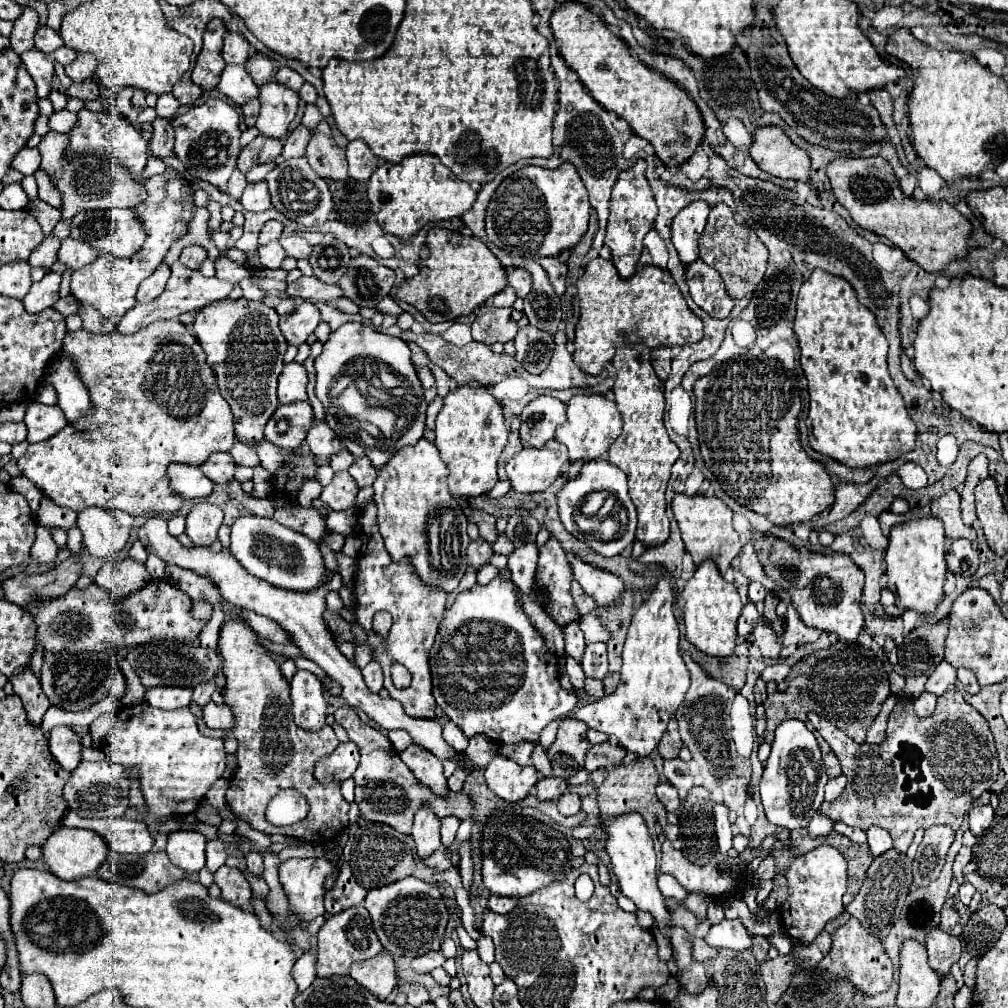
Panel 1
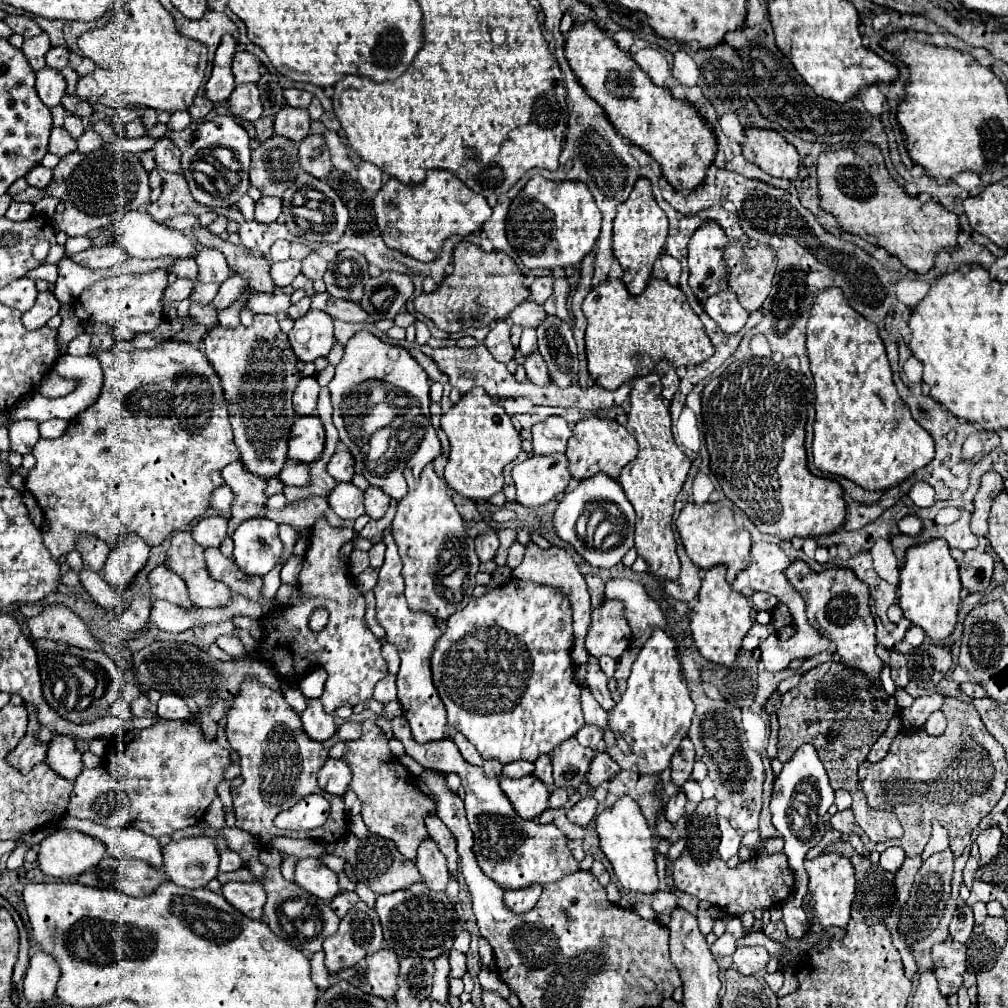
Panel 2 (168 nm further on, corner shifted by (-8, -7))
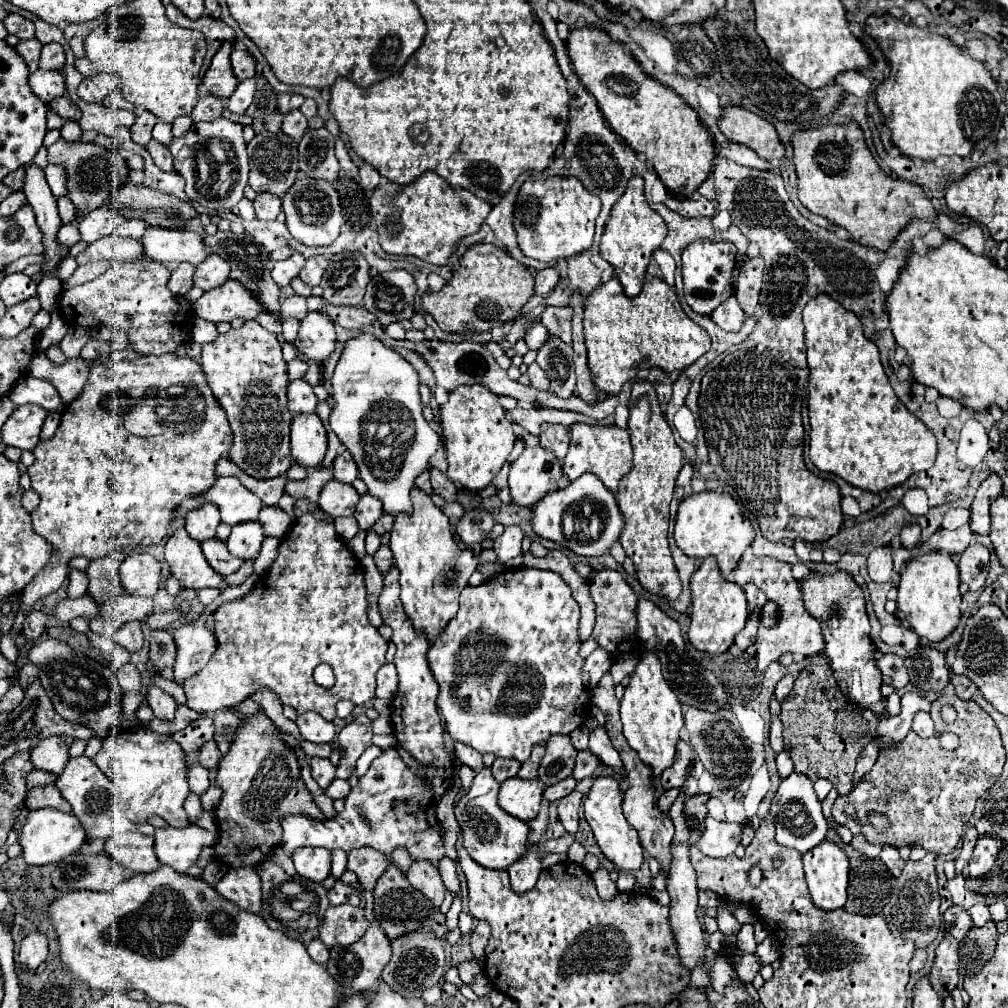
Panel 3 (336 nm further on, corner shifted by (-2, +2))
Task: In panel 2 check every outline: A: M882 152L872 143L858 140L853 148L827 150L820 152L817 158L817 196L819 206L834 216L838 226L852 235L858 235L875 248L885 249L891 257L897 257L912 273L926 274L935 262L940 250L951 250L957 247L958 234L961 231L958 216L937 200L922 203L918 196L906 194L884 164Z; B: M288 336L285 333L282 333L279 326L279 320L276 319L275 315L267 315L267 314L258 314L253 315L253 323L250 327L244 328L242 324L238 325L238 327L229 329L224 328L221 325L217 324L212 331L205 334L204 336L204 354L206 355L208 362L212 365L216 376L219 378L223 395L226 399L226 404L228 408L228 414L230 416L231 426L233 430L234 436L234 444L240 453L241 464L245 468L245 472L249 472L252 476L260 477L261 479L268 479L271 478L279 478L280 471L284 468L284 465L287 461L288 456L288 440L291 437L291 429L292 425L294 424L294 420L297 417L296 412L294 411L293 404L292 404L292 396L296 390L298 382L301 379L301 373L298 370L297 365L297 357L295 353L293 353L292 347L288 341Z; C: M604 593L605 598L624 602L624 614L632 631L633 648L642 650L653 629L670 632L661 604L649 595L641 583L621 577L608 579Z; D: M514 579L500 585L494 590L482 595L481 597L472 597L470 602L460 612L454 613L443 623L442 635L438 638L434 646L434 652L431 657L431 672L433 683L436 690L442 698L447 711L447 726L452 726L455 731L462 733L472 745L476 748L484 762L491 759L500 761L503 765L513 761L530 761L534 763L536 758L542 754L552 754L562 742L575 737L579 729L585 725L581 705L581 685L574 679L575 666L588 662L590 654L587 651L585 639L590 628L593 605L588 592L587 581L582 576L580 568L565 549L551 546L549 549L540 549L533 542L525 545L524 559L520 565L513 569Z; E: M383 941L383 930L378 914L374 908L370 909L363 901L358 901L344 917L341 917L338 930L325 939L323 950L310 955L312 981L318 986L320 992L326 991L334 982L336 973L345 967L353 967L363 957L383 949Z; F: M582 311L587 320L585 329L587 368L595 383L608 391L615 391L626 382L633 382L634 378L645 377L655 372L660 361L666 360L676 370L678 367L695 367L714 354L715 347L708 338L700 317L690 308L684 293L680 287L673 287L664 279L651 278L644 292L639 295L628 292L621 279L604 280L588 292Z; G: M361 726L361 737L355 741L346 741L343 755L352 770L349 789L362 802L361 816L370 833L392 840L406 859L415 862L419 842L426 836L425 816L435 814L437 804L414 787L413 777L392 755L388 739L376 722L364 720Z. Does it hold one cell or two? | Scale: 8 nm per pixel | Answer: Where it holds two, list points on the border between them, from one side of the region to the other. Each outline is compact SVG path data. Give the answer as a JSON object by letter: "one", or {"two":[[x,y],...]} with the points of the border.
{"A":"one","B":"one","C":"one","D":{"two":[[514,578],[553,585],[567,598],[571,606],[574,634],[570,653],[575,665]]},"E":{"two":[[323,950],[325,966],[333,977]]},"F":"one","G":"one"}

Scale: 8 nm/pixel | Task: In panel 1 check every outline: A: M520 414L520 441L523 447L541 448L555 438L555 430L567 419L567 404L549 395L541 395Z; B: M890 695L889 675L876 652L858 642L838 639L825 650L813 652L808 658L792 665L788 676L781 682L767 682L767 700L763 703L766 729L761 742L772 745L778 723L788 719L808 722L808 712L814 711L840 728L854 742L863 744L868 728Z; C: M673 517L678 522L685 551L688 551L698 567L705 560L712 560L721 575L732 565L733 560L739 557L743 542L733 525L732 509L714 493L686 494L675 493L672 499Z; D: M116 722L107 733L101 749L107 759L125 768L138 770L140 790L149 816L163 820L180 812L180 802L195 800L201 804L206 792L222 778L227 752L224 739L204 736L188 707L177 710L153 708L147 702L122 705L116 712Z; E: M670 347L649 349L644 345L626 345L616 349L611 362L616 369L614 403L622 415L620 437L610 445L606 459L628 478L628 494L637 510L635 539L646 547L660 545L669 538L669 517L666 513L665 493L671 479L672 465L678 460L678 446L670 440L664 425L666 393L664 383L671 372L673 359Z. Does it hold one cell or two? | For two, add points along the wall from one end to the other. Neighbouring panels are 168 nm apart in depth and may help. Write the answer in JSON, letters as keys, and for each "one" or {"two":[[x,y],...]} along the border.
{"A":"one","B":"one","C":"one","D":"one","E":{"two":[[651,349],[650,365],[654,373],[662,381]]}}

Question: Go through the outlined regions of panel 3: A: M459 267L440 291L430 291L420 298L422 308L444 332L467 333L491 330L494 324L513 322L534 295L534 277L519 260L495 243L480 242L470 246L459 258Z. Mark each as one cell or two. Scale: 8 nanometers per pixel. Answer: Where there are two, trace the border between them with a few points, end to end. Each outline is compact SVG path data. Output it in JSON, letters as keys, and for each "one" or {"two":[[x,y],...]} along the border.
{"A":"one"}

